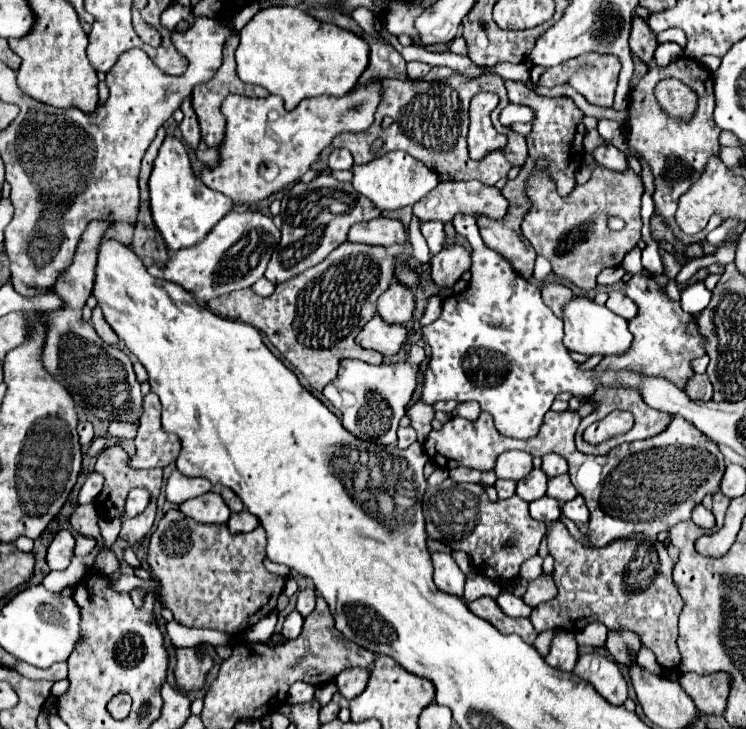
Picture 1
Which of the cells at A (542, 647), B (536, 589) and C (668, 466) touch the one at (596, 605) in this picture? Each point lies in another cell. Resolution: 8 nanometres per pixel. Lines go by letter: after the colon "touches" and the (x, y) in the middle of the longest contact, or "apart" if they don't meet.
A: touches (548, 629)
B: touches (553, 597)
C: touches (608, 543)

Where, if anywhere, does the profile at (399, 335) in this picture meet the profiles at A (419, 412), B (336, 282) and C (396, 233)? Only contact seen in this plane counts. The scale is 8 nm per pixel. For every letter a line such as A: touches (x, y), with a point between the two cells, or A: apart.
A: apart
B: touches (365, 347)
C: apart

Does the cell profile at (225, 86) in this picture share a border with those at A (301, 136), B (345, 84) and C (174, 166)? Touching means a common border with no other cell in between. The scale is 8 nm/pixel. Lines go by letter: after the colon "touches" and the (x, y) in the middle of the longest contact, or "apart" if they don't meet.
A: touches (224, 114)
B: touches (239, 77)
C: apart

